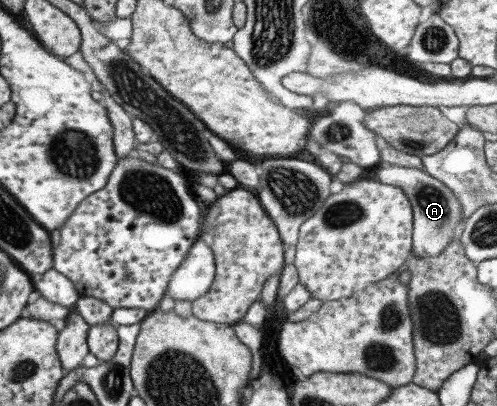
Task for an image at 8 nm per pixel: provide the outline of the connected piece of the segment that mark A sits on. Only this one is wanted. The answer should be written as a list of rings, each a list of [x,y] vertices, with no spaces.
[[[380,162],[374,166],[374,180],[400,188],[412,210],[411,254],[418,259],[430,259],[442,252],[451,240],[458,237],[454,229],[462,221],[460,204],[454,194],[433,176],[418,168],[404,168]]]

